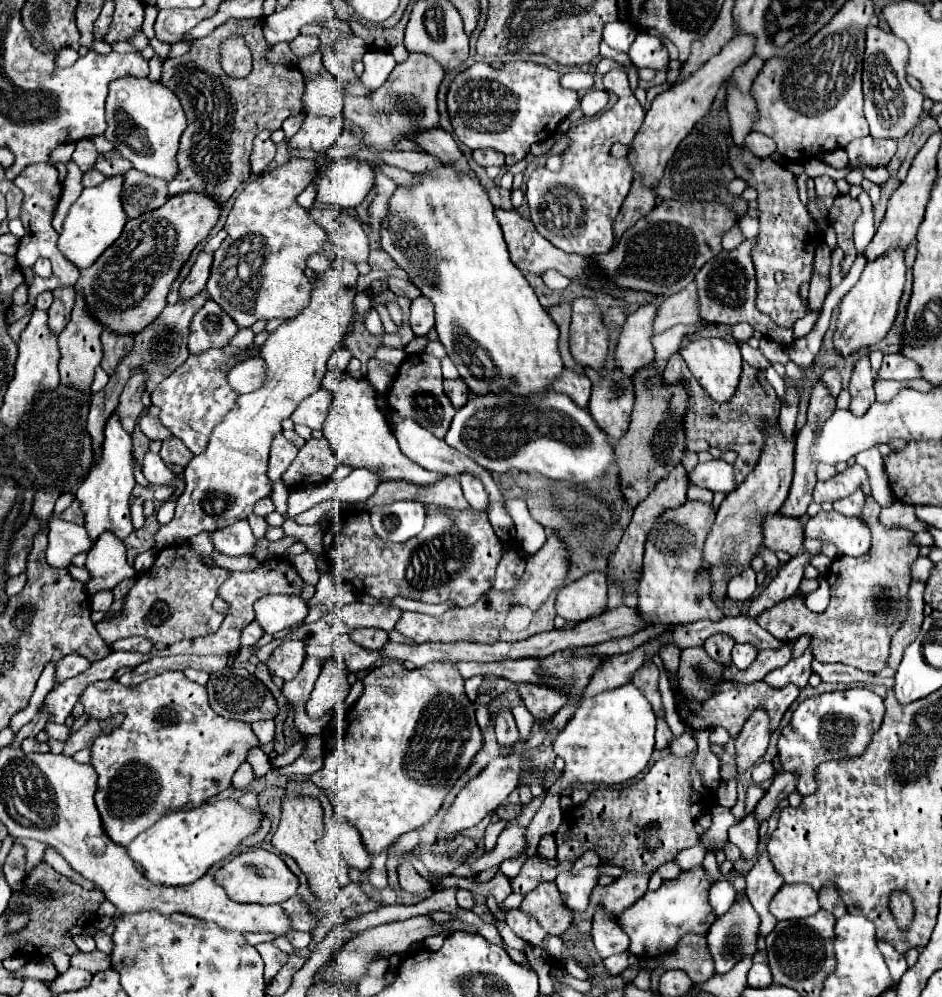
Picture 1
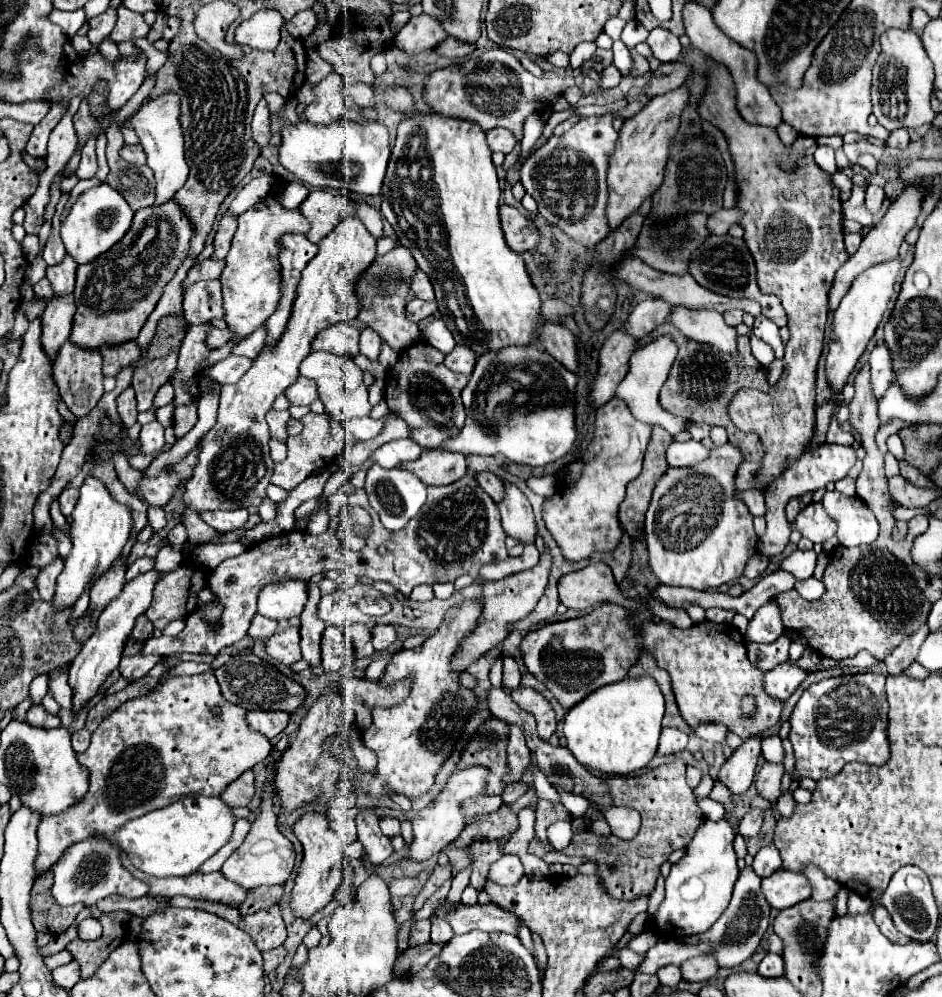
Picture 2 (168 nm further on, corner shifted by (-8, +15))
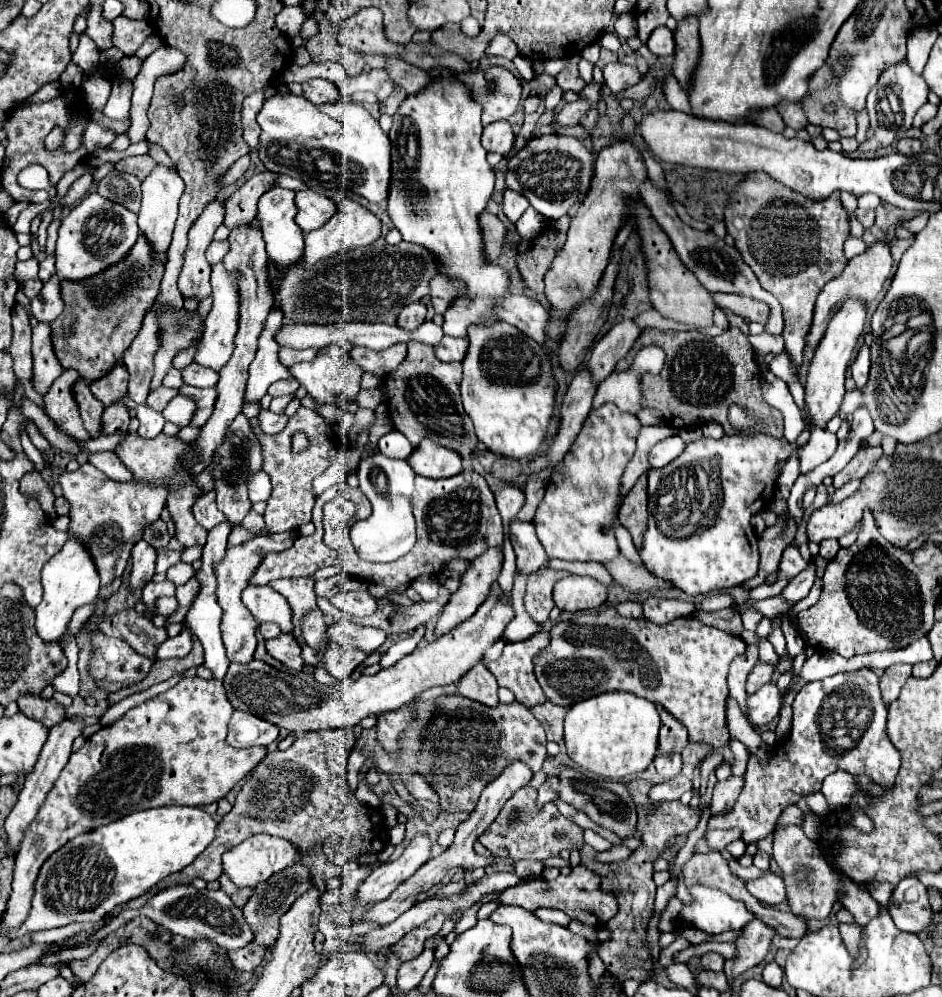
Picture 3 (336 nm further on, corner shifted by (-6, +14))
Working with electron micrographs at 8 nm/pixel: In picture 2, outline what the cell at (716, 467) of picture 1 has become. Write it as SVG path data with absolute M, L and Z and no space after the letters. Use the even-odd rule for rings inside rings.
M674 441L666 451L666 459L670 467L696 467L708 457L710 457L710 449L706 449L698 441L686 441L686 443Z

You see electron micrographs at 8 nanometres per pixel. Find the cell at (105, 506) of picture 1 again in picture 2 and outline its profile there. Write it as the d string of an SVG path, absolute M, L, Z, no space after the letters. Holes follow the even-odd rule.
M86 477L80 487L78 505L72 511L72 551L64 559L64 571L58 575L54 605L64 609L76 603L86 583L108 569L108 565L120 555L122 547L128 543L132 533L132 513L128 505L120 505L110 493L108 487L98 477Z

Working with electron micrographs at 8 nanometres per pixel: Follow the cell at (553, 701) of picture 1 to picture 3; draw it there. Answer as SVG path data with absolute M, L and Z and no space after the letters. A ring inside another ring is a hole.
M440 696L438 712L424 730L416 772L426 778L446 812L472 812L480 792L514 762L524 761L536 773L546 760L546 736L534 714L518 702L488 708L464 696Z

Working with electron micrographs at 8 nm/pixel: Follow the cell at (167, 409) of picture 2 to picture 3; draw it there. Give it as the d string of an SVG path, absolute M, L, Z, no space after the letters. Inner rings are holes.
M160 386L160 388L156 388L154 392L150 392L146 404L148 404L150 408L162 412L162 410L166 408L166 404L168 404L176 394L178 394L178 390L174 390L174 388L166 388L166 386Z

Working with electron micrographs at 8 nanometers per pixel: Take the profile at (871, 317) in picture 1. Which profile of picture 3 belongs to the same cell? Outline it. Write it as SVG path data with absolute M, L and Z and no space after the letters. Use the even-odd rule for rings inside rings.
M848 300L844 308L830 320L824 338L820 340L816 354L808 368L806 388L804 388L804 412L806 412L806 428L826 428L826 424L838 414L840 402L844 396L844 380L846 368L850 364L854 346L864 330L866 320L866 304L860 300Z

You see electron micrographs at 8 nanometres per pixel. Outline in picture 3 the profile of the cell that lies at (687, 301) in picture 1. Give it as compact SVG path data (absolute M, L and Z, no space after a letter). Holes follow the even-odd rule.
M624 320L620 324L614 324L610 332L600 338L586 362L594 386L598 386L604 378L608 378L610 372L614 372L616 362L628 354L638 336L640 330L634 324L634 320Z

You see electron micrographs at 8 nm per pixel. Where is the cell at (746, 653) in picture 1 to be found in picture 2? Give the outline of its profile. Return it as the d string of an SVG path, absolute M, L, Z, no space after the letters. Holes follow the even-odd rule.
M770 601L756 611L752 621L748 623L744 637L748 643L772 643L782 635L782 631L784 625L780 621L780 609Z

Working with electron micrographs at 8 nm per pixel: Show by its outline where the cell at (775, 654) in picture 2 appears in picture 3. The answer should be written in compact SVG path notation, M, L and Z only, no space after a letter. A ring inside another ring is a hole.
M762 662L756 664L754 670L752 670L750 676L748 676L748 682L746 682L746 692L748 692L748 696L754 694L758 688L762 688L766 682L770 682L772 674L774 674L774 668L772 668L772 666L762 664Z

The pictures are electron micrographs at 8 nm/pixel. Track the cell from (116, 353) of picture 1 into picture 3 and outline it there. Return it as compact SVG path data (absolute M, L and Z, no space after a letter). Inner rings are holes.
M118 362L110 374L92 382L90 390L94 398L98 398L106 408L106 406L112 406L114 402L122 402L122 398L126 396L126 382L128 382L126 366Z

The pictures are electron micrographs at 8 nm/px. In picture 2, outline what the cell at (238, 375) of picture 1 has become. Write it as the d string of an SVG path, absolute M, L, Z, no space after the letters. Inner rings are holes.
M228 355L226 359L218 361L212 369L210 369L210 375L220 381L222 385L226 383L236 383L240 381L240 377L252 367L252 359L248 357L242 357L242 355Z

